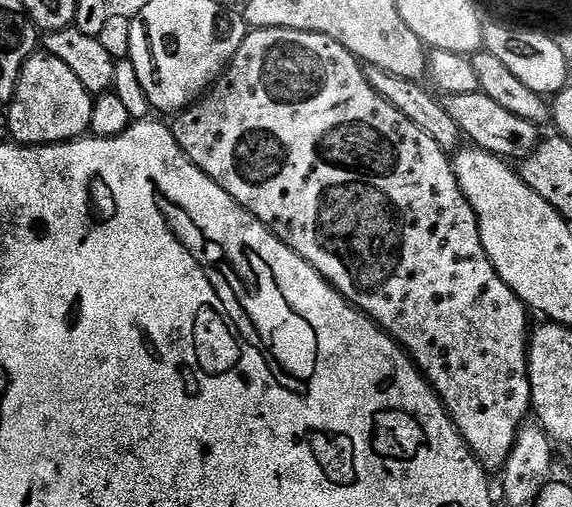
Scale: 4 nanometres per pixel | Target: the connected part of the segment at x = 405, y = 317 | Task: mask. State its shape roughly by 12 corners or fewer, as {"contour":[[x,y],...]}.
{"contour":[[251,30],[192,165],[391,335],[487,472],[532,323],[451,156]]}

